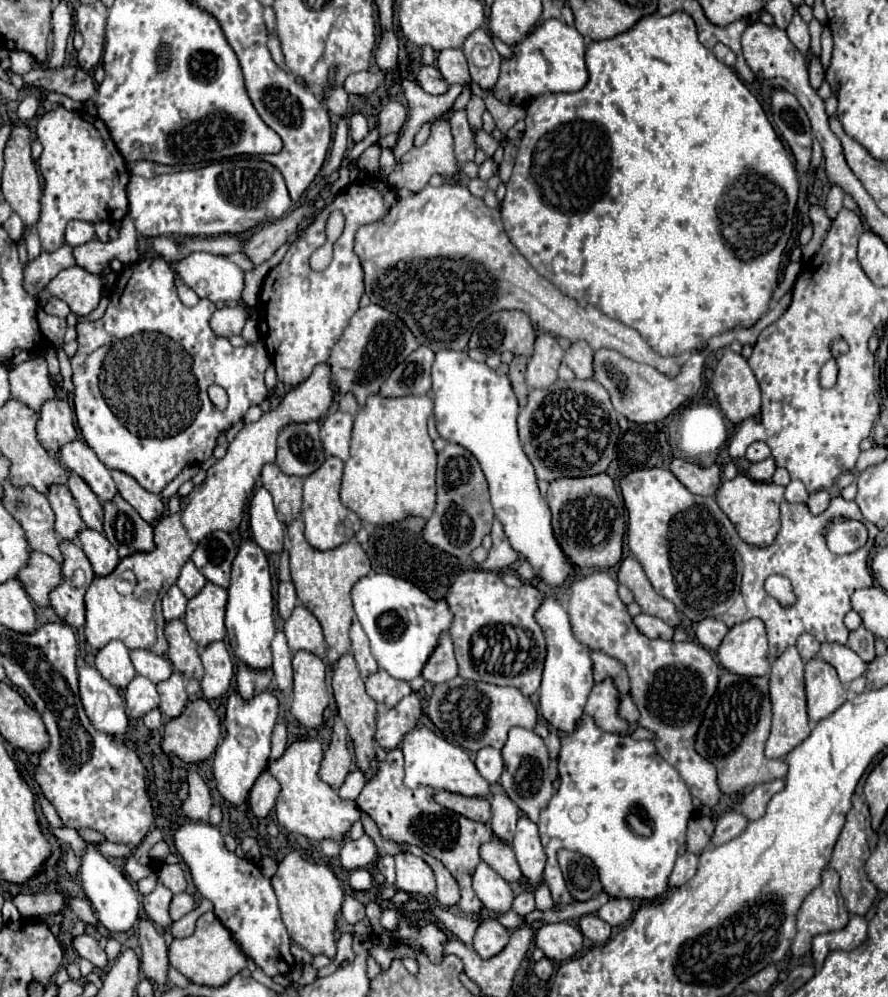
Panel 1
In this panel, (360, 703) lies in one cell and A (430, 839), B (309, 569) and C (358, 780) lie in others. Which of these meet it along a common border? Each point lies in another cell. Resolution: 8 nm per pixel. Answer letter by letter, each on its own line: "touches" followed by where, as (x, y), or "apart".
A: touches (376, 769)
B: touches (339, 658)
C: touches (362, 770)

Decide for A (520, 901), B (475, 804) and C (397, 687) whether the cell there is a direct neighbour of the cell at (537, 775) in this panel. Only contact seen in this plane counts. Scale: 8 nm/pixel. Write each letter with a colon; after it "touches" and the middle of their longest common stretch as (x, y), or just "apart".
A: apart
B: apart
C: apart

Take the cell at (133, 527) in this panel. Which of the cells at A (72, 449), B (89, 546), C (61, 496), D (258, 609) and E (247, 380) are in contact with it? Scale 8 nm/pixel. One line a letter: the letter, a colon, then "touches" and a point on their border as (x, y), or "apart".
A: touches (109, 499)
B: touches (111, 544)
C: apart
D: apart
E: apart

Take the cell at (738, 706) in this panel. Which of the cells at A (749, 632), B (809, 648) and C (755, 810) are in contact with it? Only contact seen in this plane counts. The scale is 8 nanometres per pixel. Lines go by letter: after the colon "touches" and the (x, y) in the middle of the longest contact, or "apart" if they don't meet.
A: touches (742, 674)
B: apart
C: touches (769, 781)

